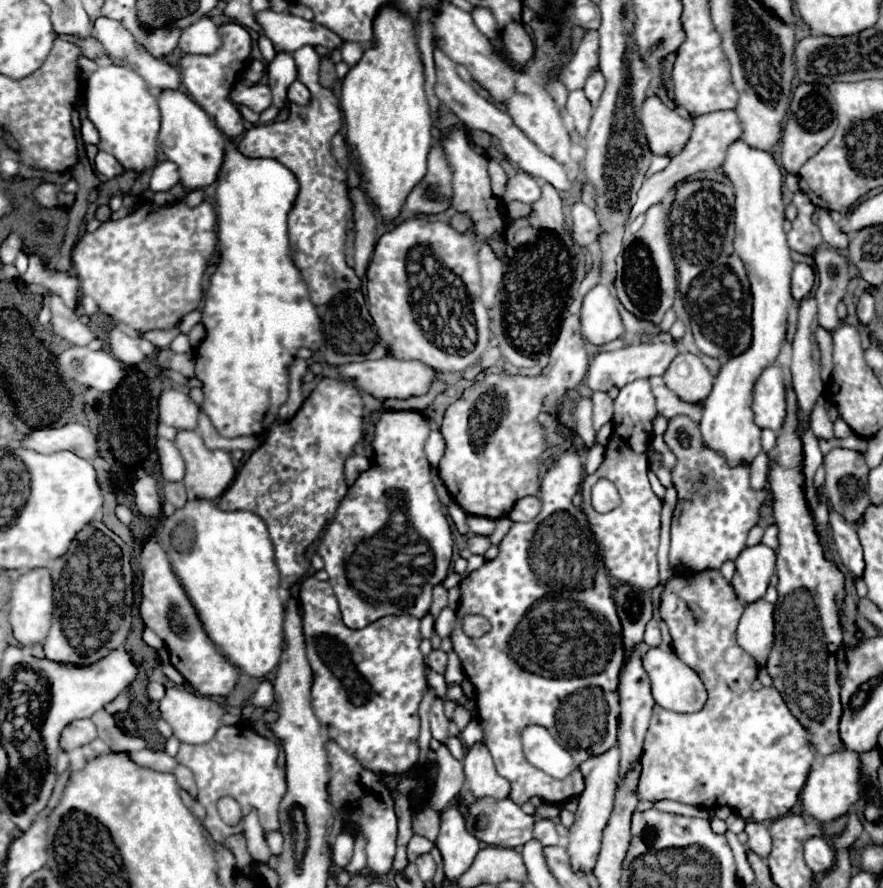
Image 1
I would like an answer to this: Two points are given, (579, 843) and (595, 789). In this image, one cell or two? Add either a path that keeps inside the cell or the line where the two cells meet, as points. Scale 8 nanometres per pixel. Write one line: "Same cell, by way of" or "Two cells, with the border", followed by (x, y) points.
Same cell, by way of (589, 821)

